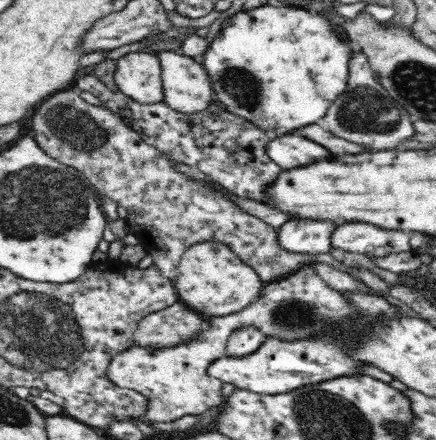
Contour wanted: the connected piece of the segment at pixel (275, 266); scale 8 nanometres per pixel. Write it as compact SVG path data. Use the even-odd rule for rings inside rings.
M75 89L59 91L45 98L29 116L26 130L47 154L83 172L101 196L111 199L112 202L116 202L126 209L125 220L128 227L145 246L148 255L152 256L153 264L161 270L163 277L172 281L177 277L180 258L191 247L190 245L203 240L219 240L219 242L229 245L243 262L254 267L265 283L289 276L304 266L324 263L337 271L348 273L353 279L368 287L370 291L380 293L383 297L391 293L391 284L381 274L373 272L371 268L347 265L330 253L314 255L313 253L296 253L284 249L282 243L279 242L279 229L265 223L259 217L254 217L243 211L233 199L229 199L223 193L221 184L213 185L209 181L195 181L189 175L181 173L177 169L177 160L167 152L159 150L157 145L153 145L142 135L139 135L134 127L127 124L110 108L91 105L85 101Z

